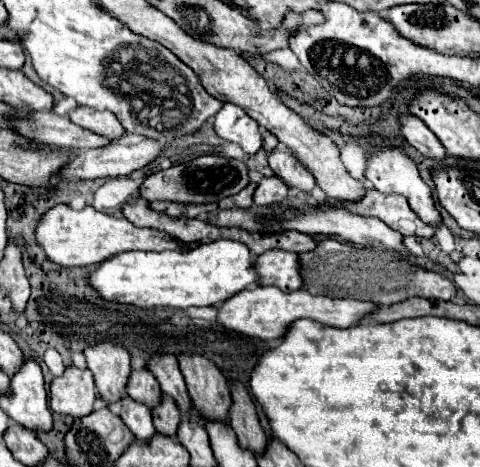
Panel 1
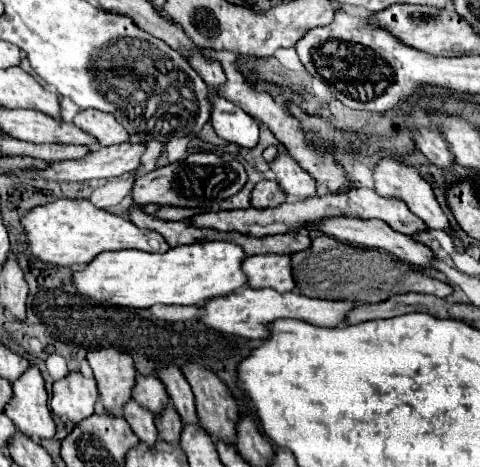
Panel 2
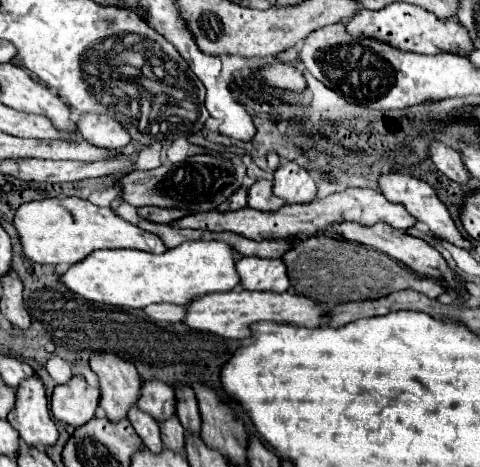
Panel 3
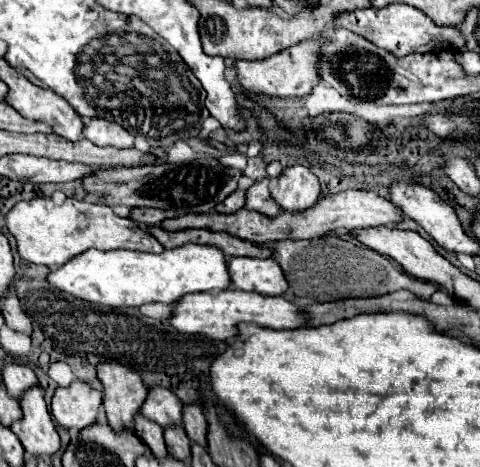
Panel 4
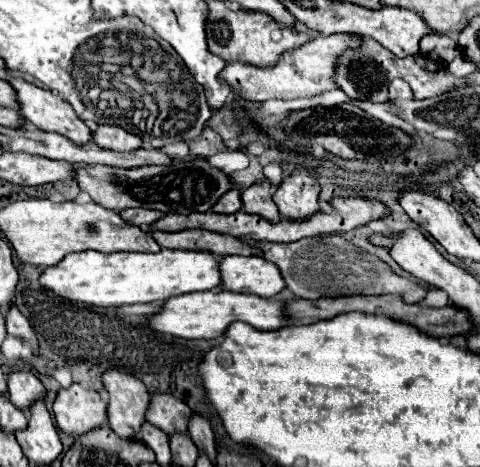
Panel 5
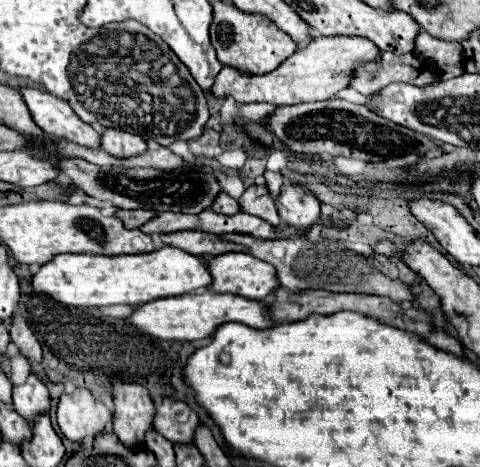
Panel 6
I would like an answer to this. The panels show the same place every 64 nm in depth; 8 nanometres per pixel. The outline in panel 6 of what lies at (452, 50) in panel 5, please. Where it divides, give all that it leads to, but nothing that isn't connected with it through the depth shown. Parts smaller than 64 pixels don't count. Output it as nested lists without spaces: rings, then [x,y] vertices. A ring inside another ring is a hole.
[[[424,30],[414,40],[414,54],[422,56],[422,60],[428,60],[432,66],[462,62],[462,46],[460,44],[430,38]]]

